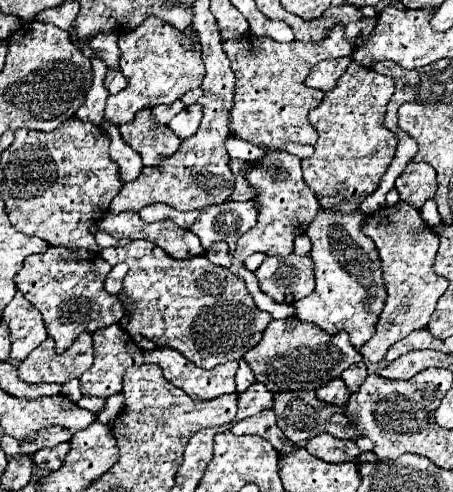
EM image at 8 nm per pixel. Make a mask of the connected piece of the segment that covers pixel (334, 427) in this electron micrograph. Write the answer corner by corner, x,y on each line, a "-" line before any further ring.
278,392
274,396
272,410
278,416
280,430
292,442
310,440
310,438
314,438
314,436
318,436
322,432
332,434
332,436
342,438
342,440
356,440
356,438
360,438
360,432
356,430
356,426
346,416
346,408
344,406
338,408
334,404
326,404
326,402
318,400
314,392

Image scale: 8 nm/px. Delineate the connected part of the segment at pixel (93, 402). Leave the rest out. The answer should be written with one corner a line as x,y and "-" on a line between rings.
84,396
84,398
78,402
78,406
80,406
80,408
86,408
86,410
90,410
90,412
94,412
94,414
98,414
98,412
104,408
104,400

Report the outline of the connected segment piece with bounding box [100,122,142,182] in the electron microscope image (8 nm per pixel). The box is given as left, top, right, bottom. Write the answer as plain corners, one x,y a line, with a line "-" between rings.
102,122
100,128
104,128
104,134
110,138
110,156
120,168
122,182
132,182
142,172
140,156
136,156
136,152
132,152
132,148
128,148
128,144
124,144
116,124

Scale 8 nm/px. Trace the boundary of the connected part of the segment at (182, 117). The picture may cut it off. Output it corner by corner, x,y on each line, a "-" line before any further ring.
192,104
192,106
186,106
184,112
180,112
176,118
172,118
172,122
168,124
168,128
172,132
176,132
176,136
180,140
184,140
184,138
190,138
197,131
201,118
202,112
200,112
200,106

